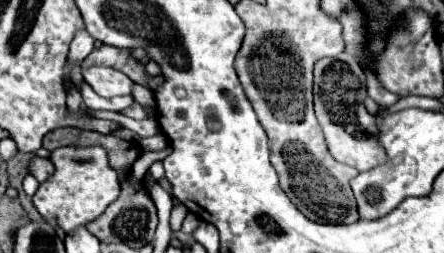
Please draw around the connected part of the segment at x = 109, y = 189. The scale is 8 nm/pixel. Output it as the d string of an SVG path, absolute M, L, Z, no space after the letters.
M63 146L51 152L49 160L55 166L55 172L45 180L33 196L35 208L49 224L59 224L65 232L71 232L77 226L85 226L103 214L103 210L119 196L119 178L117 172L109 166L107 152L103 146Z

